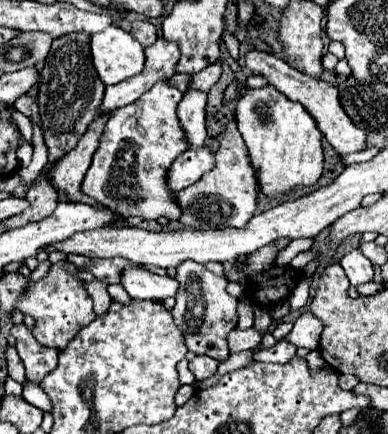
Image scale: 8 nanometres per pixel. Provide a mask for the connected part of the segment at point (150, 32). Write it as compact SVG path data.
M133 22L131 34L143 46L151 46L151 44L155 44L155 38L159 38L159 28L151 22Z

